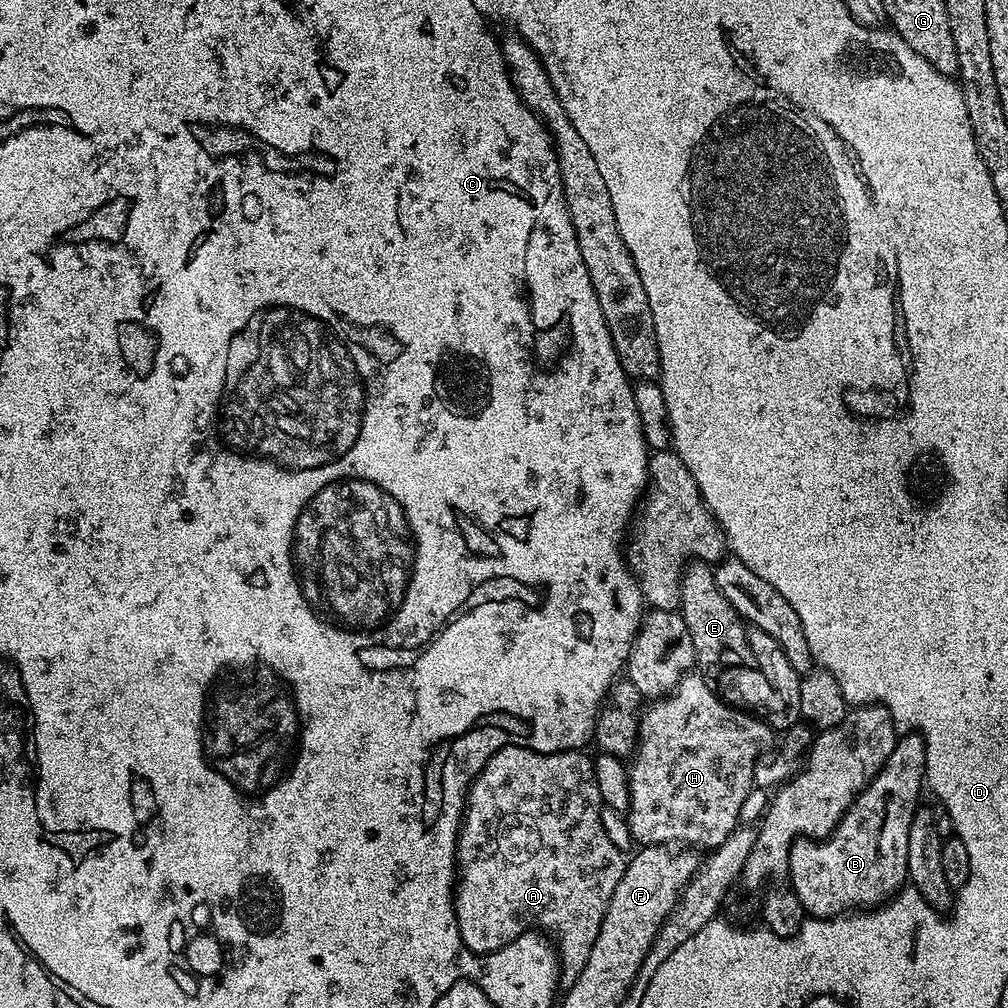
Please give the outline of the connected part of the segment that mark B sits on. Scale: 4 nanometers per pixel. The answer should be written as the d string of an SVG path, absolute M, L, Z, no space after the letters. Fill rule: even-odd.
M912 730L904 735L901 735L899 739L897 739L896 745L894 746L894 754L890 754L890 758L886 758L882 770L878 770L876 777L868 782L868 786L862 789L855 800L852 801L852 805L844 811L844 817L838 822L838 826L835 830L822 840L798 839L793 842L792 849L788 851L788 870L786 876L787 879L792 879L792 881L790 881L791 890L794 894L798 894L798 902L802 902L805 913L807 913L809 917L817 920L829 920L831 916L842 916L851 913L853 910L875 908L883 904L885 900L891 900L901 888L905 887L908 879L908 871L906 870L906 846L910 842L910 822L914 818L918 805L921 803L920 791L925 791L926 788L926 777L924 774L926 770L926 746L919 732Z

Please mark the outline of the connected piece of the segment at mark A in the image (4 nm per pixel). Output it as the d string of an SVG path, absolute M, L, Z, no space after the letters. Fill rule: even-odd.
M507 744L505 748L495 752L468 788L468 800L464 804L464 820L460 824L460 837L456 840L458 879L454 903L461 944L465 944L471 952L477 954L497 952L502 946L517 940L524 932L537 928L554 941L554 951L558 957L560 974L565 985L574 983L578 974L582 974L582 966L586 966L586 958L590 958L590 950L594 950L594 938L598 938L598 930L602 930L602 918L606 914L610 894L614 894L614 886L618 886L626 863L625 853L620 852L618 846L610 842L606 830L602 830L602 818L600 817L602 805L594 778L594 760L586 753L587 751L584 750L535 752L517 744Z

